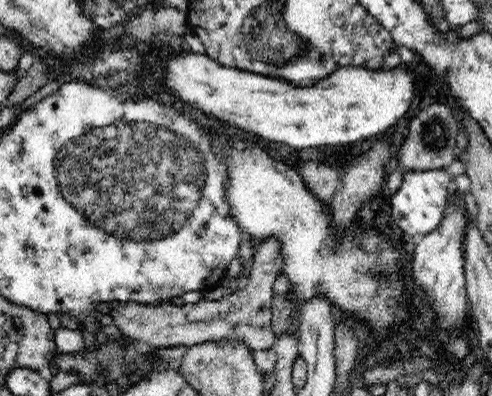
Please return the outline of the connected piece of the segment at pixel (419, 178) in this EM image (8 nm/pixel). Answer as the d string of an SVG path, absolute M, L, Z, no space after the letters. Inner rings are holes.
M455 160L450 166L438 169L404 173L400 188L391 196L390 200L392 218L395 223L404 233L416 239L434 230L442 222L445 214L453 178L455 175L465 173L466 165L464 161L460 160Z

